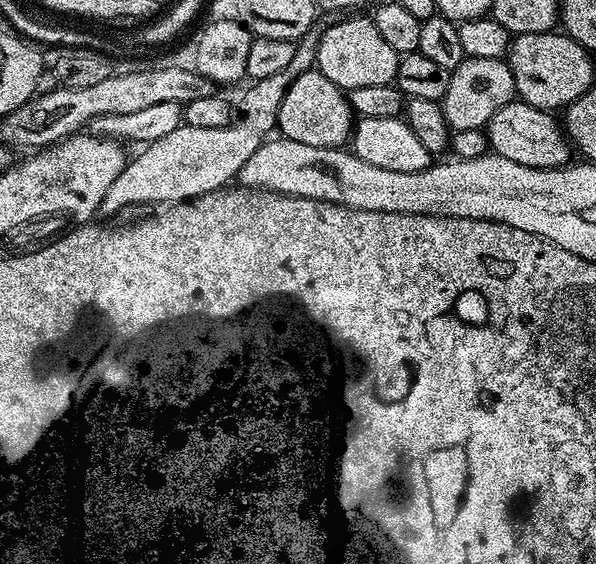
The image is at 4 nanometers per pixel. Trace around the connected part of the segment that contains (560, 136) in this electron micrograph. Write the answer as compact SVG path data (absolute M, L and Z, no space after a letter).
M523 102L502 106L502 110L490 118L486 131L489 149L502 158L510 158L510 162L518 162L518 166L563 168L569 163L570 141L561 121L553 113L543 112L541 108Z

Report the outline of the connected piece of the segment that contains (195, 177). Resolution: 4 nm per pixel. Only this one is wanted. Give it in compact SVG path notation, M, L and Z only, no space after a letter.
M314 26L301 40L295 41L294 58L290 58L290 66L286 66L286 70L278 70L278 74L273 74L271 78L254 80L247 85L249 88L245 90L244 97L240 100L240 117L237 120L235 117L226 126L209 126L207 130L183 123L178 130L166 134L166 138L158 138L153 144L143 145L139 149L140 156L134 157L133 160L131 157L125 163L122 174L114 178L114 186L106 190L106 198L101 202L99 211L120 212L131 204L160 204L159 206L183 204L184 201L193 200L196 196L205 196L207 192L219 192L221 188L231 185L239 177L242 166L246 166L250 154L254 154L254 150L258 150L258 146L262 146L265 140L277 131L278 110L294 78L298 78L298 74L303 72L313 71L320 34L321 29Z

